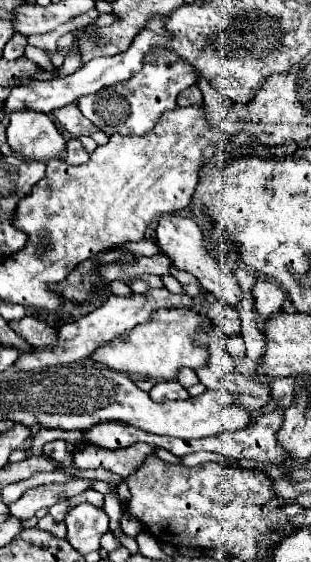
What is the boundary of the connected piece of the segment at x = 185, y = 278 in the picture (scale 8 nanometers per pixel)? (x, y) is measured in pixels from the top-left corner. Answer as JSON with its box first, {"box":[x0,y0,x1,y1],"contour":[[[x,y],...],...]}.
{"box":[171,266,201,298],"contour":[[[172,266],[171,275],[178,280],[178,282],[182,285],[185,293],[189,295],[191,298],[194,298],[200,293],[201,285],[197,278],[193,276],[191,273],[177,270],[177,268]]]}

